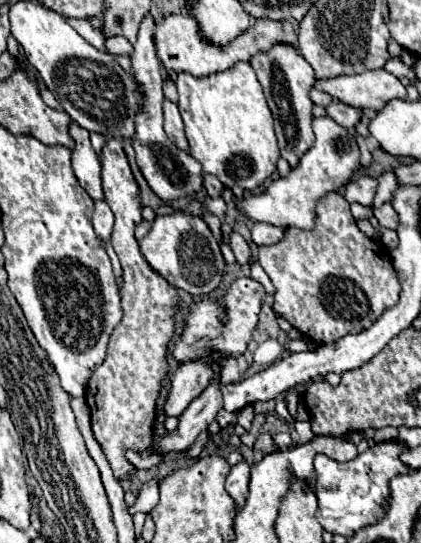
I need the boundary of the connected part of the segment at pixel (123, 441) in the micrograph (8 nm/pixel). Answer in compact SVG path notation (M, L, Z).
M118 139L106 141L100 153L100 163L104 201L110 205L116 217L112 231L112 247L120 257L124 271L124 285L120 291L124 317L110 335L104 363L92 373L86 401L92 415L94 437L106 453L114 475L118 479L124 479L130 471L134 471L134 467L124 459L124 451L132 449L140 453L152 445L156 397L160 393L162 379L168 371L166 349L170 337L174 335L172 315L178 303L178 291L156 271L150 269L150 265L138 249L138 241L134 239L134 227L142 221L140 191L132 177L122 143Z

